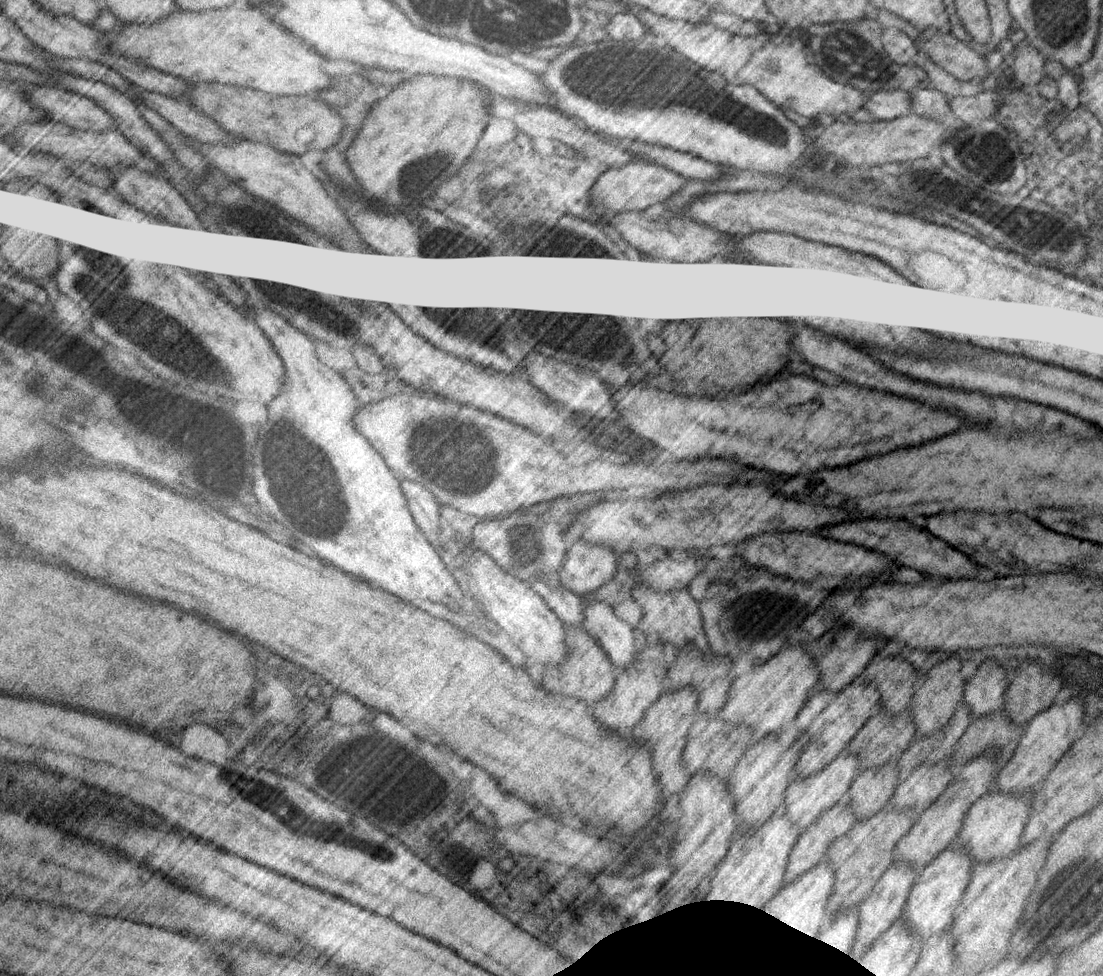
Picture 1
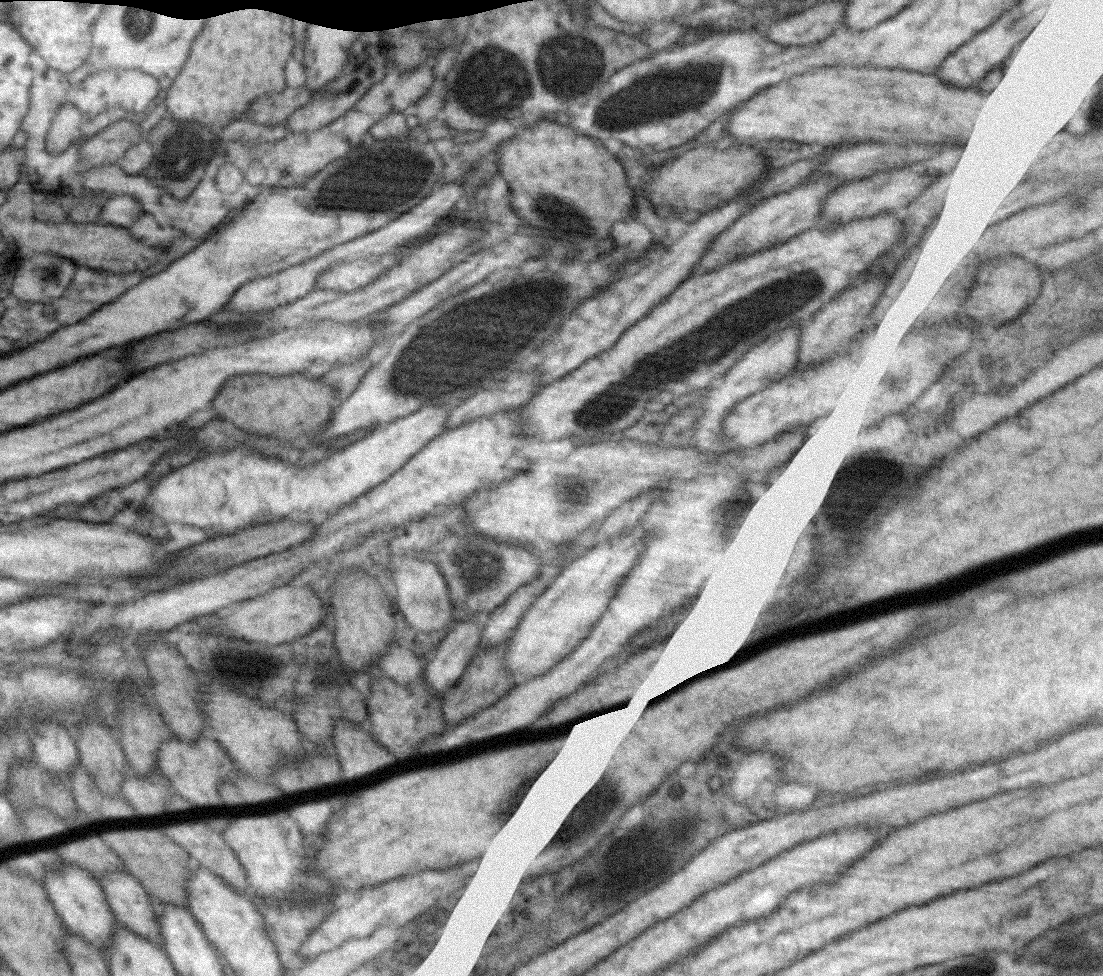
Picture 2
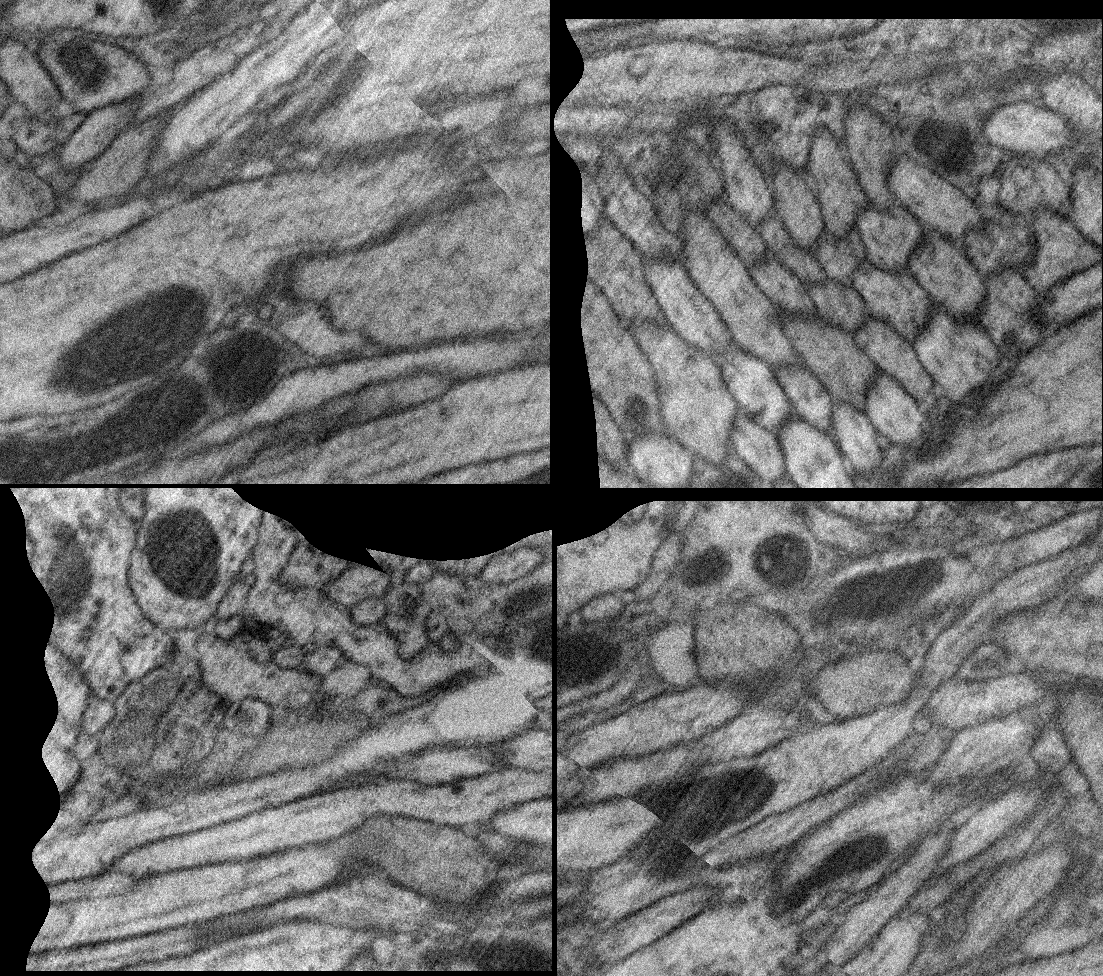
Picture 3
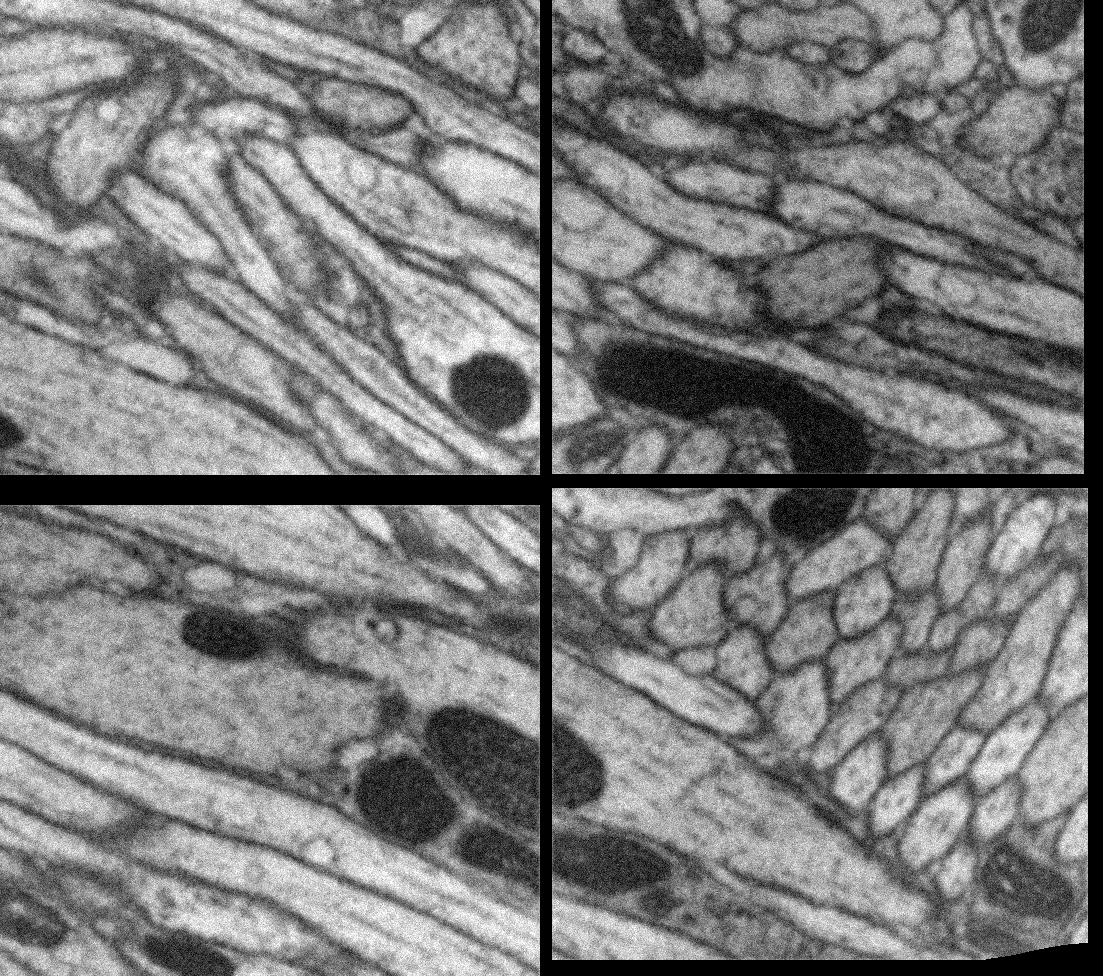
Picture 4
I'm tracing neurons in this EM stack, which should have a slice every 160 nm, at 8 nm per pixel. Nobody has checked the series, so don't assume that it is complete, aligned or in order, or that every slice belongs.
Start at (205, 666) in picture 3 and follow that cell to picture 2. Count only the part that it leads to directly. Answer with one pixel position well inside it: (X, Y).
(108, 249)

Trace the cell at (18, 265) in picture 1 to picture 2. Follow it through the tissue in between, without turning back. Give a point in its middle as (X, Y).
(1004, 286)

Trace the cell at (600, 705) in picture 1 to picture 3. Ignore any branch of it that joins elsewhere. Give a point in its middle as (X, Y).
(12, 198)

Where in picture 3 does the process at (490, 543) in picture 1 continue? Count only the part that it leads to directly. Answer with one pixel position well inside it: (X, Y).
(91, 74)

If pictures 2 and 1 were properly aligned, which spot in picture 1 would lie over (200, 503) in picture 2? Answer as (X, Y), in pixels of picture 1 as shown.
(835, 436)

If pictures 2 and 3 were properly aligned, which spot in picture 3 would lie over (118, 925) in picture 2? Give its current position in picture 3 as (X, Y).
(812, 445)

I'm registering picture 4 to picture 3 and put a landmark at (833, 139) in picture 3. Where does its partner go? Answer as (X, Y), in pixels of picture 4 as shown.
(913, 535)

